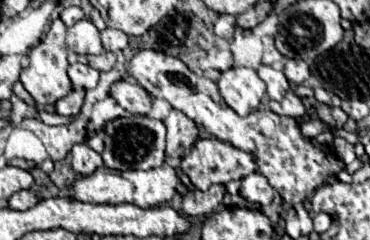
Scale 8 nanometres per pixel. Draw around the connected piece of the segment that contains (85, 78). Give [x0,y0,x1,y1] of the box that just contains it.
[68,61,98,89]

